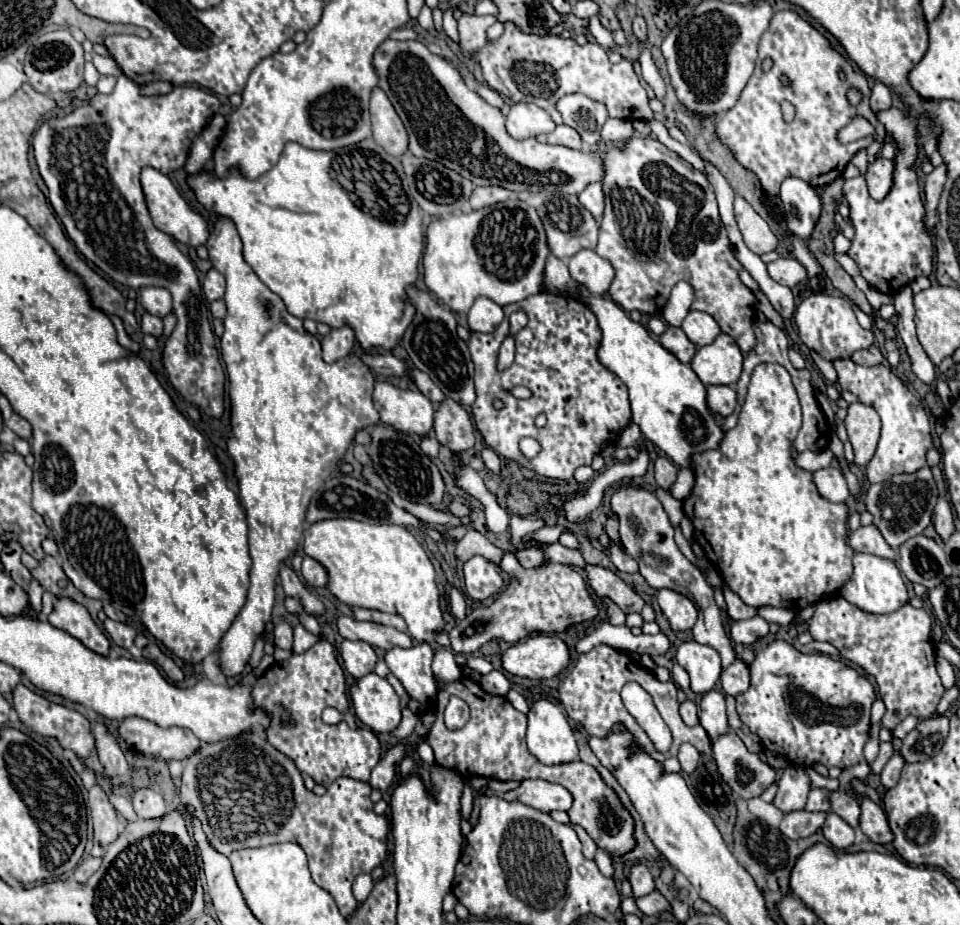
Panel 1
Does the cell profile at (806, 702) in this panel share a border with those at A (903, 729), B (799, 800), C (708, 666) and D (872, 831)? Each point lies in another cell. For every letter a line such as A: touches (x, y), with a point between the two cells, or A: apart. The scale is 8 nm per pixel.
A: apart
B: touches (799, 765)
C: apart
D: apart

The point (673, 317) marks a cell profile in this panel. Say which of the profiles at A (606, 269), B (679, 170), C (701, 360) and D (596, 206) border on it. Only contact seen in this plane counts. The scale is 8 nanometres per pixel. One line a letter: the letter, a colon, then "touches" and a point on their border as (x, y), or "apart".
A: apart
B: touches (671, 289)
C: apart
D: apart

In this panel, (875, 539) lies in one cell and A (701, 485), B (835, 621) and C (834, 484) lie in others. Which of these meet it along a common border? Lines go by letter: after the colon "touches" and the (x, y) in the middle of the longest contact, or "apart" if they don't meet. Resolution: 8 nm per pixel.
A: touches (849, 543)
B: apart
C: apart

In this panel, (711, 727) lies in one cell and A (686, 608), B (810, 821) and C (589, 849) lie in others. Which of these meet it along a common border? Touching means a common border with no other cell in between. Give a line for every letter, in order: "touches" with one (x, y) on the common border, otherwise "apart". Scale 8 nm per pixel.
A: apart
B: apart
C: apart

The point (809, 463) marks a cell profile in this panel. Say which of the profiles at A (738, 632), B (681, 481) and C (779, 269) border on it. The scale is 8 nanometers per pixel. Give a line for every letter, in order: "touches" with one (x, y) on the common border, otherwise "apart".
A: apart
B: apart
C: apart

